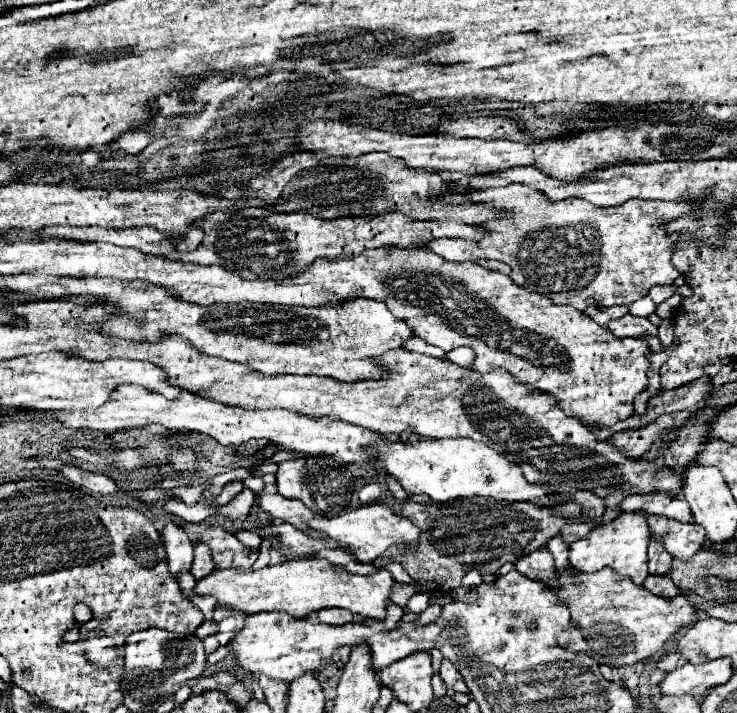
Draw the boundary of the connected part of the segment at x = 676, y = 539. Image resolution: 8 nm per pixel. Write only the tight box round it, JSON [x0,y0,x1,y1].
[645,513,705,559]

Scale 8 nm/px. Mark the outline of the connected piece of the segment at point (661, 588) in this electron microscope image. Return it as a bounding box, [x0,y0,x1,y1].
[643,575,679,599]

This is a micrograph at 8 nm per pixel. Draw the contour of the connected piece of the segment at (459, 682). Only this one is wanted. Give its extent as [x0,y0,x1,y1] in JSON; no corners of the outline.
[439,661,469,695]

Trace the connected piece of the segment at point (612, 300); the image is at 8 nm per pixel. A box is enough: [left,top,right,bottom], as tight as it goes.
[427,185,697,311]

